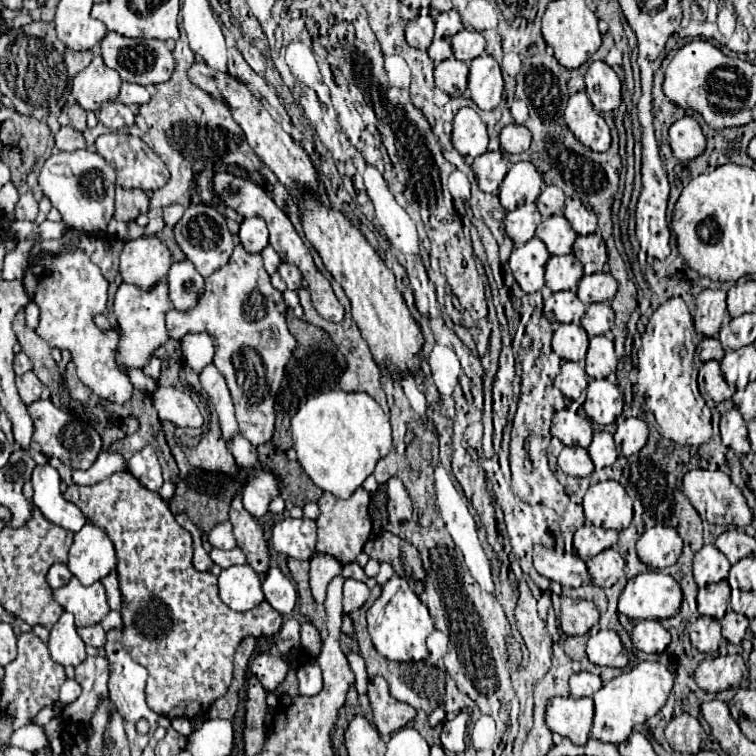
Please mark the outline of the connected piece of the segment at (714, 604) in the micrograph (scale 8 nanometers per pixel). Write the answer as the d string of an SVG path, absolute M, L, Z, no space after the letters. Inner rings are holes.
M726 580L708 585L698 590L697 609L700 615L721 619L726 613L730 586Z

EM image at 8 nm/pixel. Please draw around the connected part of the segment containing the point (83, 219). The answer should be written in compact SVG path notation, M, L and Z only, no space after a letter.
M74 150L52 154L38 174L38 184L70 228L90 236L106 234L108 222L114 216L114 168L98 152Z

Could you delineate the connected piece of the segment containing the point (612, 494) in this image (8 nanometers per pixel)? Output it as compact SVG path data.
M598 482L584 496L586 520L594 526L624 530L632 522L632 498L618 482Z

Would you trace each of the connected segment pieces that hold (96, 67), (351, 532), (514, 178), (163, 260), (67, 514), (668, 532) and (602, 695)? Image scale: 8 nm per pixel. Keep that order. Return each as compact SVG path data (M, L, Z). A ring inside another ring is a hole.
M94 56L90 66L78 72L72 80L72 96L84 110L96 112L102 102L116 100L120 90L120 76L108 68L102 56Z
M358 488L348 500L334 498L332 494L322 494L318 500L320 506L320 518L316 520L318 524L318 544L314 554L328 554L336 558L340 564L350 564L356 560L356 556L362 552L370 532L372 532L372 520L368 514L368 504L370 504L370 494L364 488Z
M516 162L508 170L502 186L500 186L500 204L506 212L516 210L518 206L532 202L540 196L542 176L534 168L532 162Z
M142 236L124 242L120 254L120 272L124 282L148 290L168 276L172 254L158 236Z
M50 464L34 468L32 486L34 486L32 502L40 508L46 520L70 532L78 532L86 524L86 516L82 514L82 510L62 498L60 476Z
M654 526L638 540L638 558L652 568L672 566L682 552L682 538L674 528Z
M640 662L630 672L612 678L594 694L596 714L594 714L592 736L596 740L610 744L624 742L632 734L632 728L636 724L644 724L664 706L670 690L672 690L672 674L660 662Z

